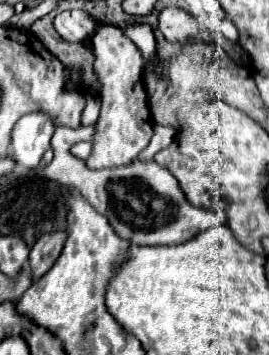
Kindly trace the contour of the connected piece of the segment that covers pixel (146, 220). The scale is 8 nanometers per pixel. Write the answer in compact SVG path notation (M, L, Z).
M57 127L53 135L53 151L55 157L51 165L39 171L41 179L49 179L61 185L73 185L77 191L81 191L87 201L109 219L109 225L115 229L115 233L133 243L133 245L177 245L183 241L189 241L197 233L215 227L225 225L225 213L223 211L207 211L197 209L187 203L185 195L179 189L177 179L157 165L153 159L149 161L137 161L121 167L91 171L85 167L81 159L75 159L69 155L69 149L77 139L88 137L93 139L93 127L79 127L70 129Z

